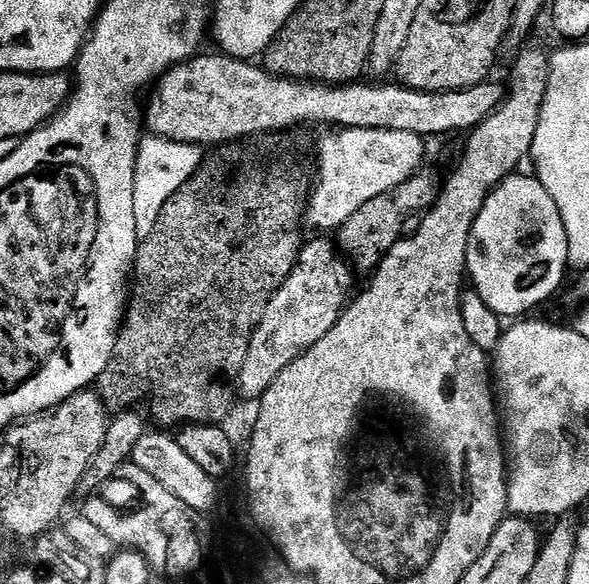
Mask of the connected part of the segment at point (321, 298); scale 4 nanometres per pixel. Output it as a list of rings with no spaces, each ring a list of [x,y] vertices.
[[[324,235],[317,237],[320,237],[317,241],[305,240],[301,244],[300,254],[286,283],[282,283],[282,287],[278,287],[278,291],[270,299],[270,303],[250,339],[250,351],[246,351],[246,363],[242,363],[238,382],[239,396],[241,393],[242,396],[253,397],[253,399],[263,397],[264,392],[270,387],[270,383],[274,383],[274,379],[278,379],[278,375],[282,375],[282,371],[286,367],[290,367],[290,363],[294,363],[294,359],[298,359],[307,349],[314,347],[314,343],[318,343],[318,339],[322,339],[322,335],[326,335],[326,331],[330,331],[330,327],[334,327],[334,323],[338,323],[338,319],[344,314],[350,294],[353,292],[354,270],[344,254],[340,252],[335,240],[327,241],[324,238],[327,236]]]

